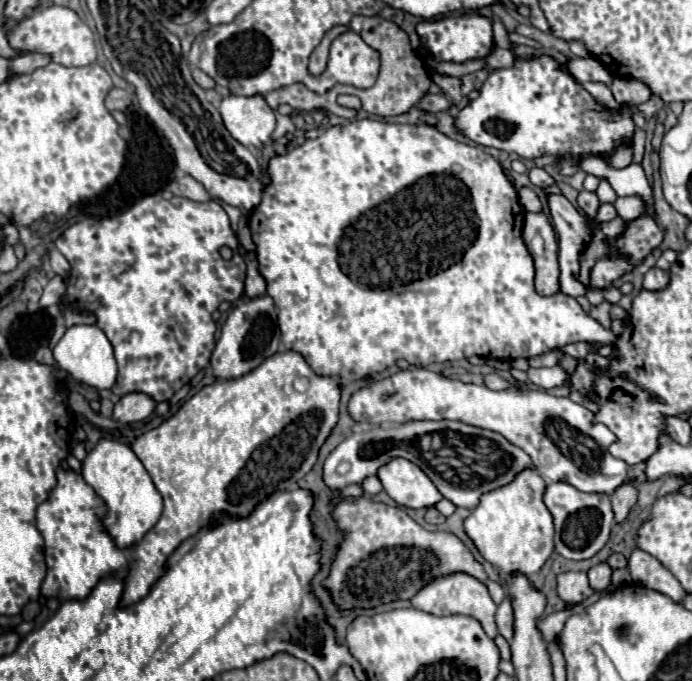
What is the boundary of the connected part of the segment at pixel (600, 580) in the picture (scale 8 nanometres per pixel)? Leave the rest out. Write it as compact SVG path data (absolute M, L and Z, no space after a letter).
M600 563L592 569L588 569L588 579L590 579L590 587L598 593L598 591L606 591L610 587L610 575L612 569L606 563Z

